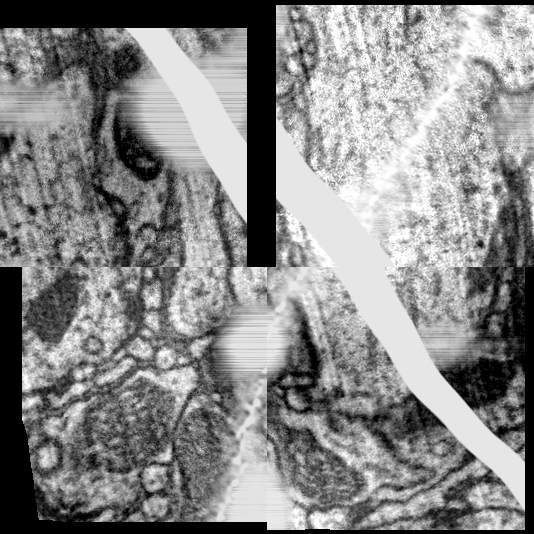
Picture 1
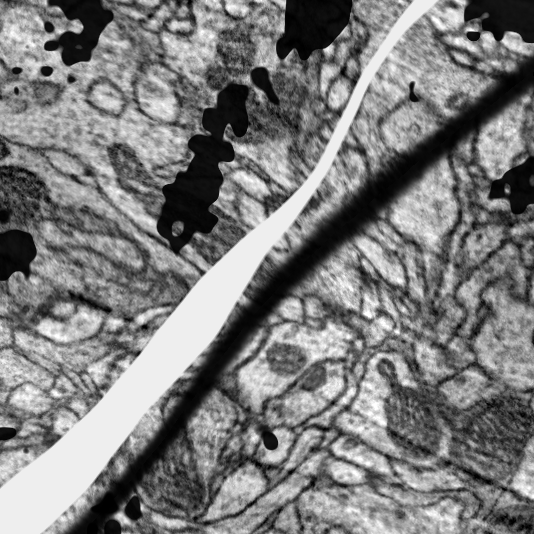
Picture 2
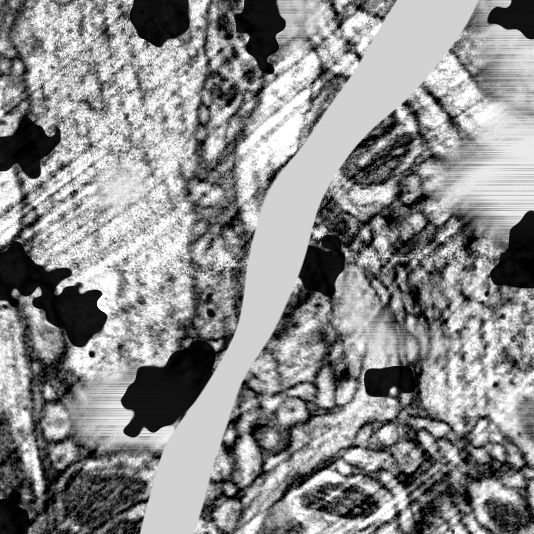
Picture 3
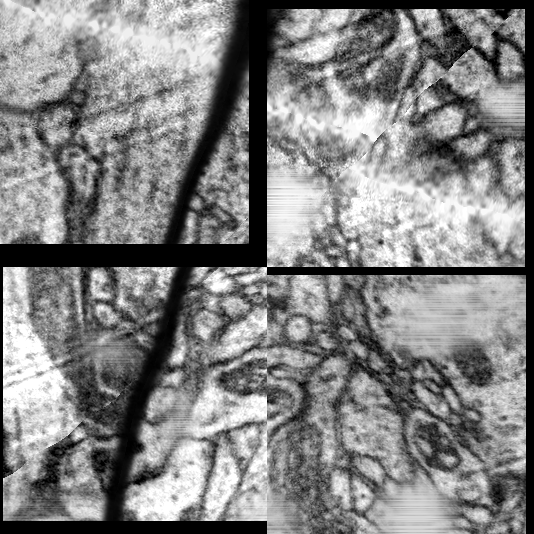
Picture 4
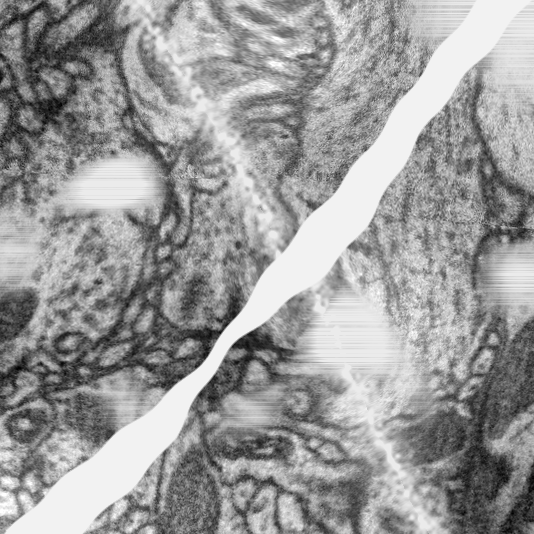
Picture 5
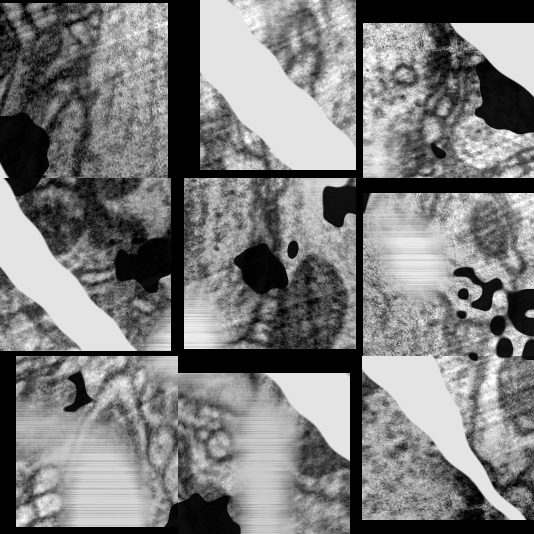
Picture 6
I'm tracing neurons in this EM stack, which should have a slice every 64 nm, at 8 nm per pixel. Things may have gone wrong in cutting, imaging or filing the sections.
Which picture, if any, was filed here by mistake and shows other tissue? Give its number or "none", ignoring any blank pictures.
2

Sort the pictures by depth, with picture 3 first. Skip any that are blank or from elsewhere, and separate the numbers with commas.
3, 4, 5, 6, 1

